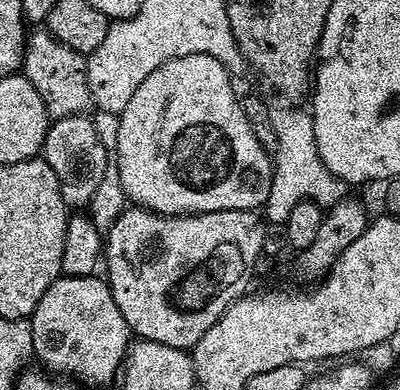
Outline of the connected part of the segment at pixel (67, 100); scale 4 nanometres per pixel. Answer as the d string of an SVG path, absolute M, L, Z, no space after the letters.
M47 30L35 31L38 32L33 36L31 34L26 41L22 73L34 85L34 89L37 89L43 104L46 105L49 118L61 119L87 112L93 104L89 92L87 58L69 46L62 45Z

